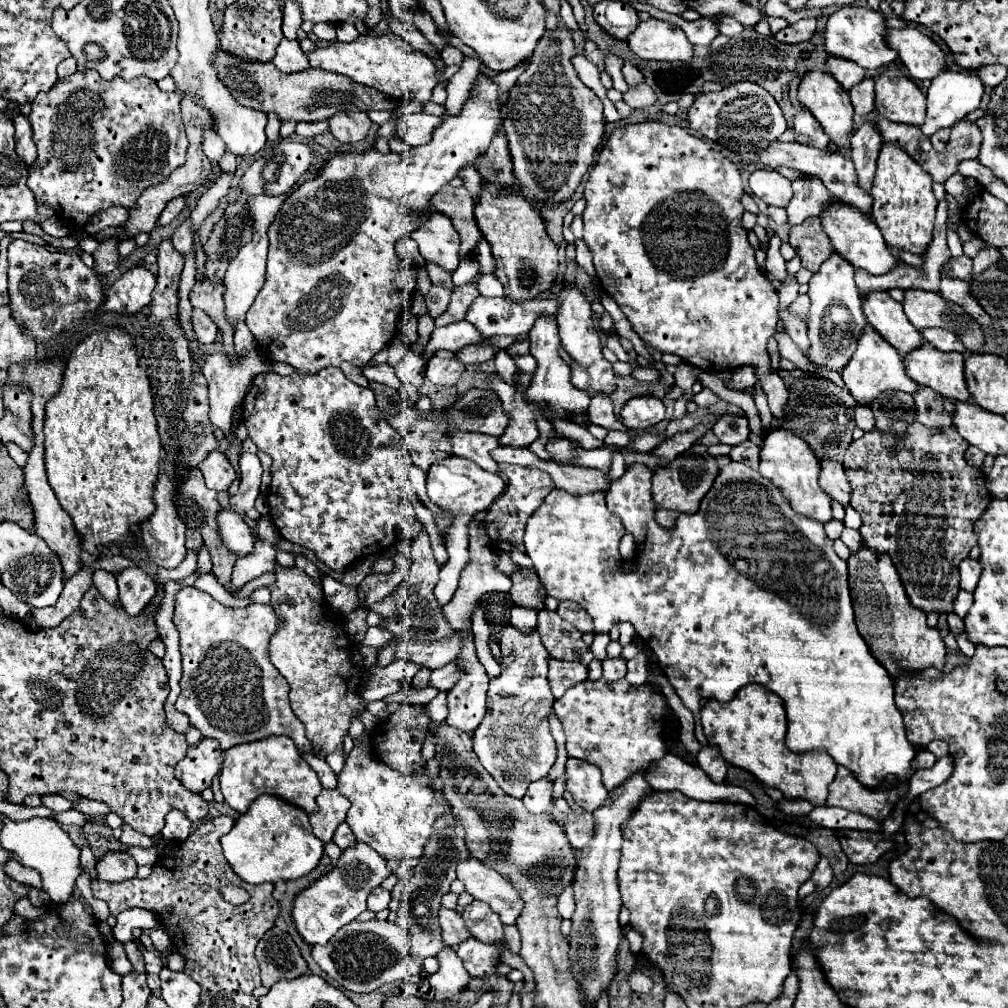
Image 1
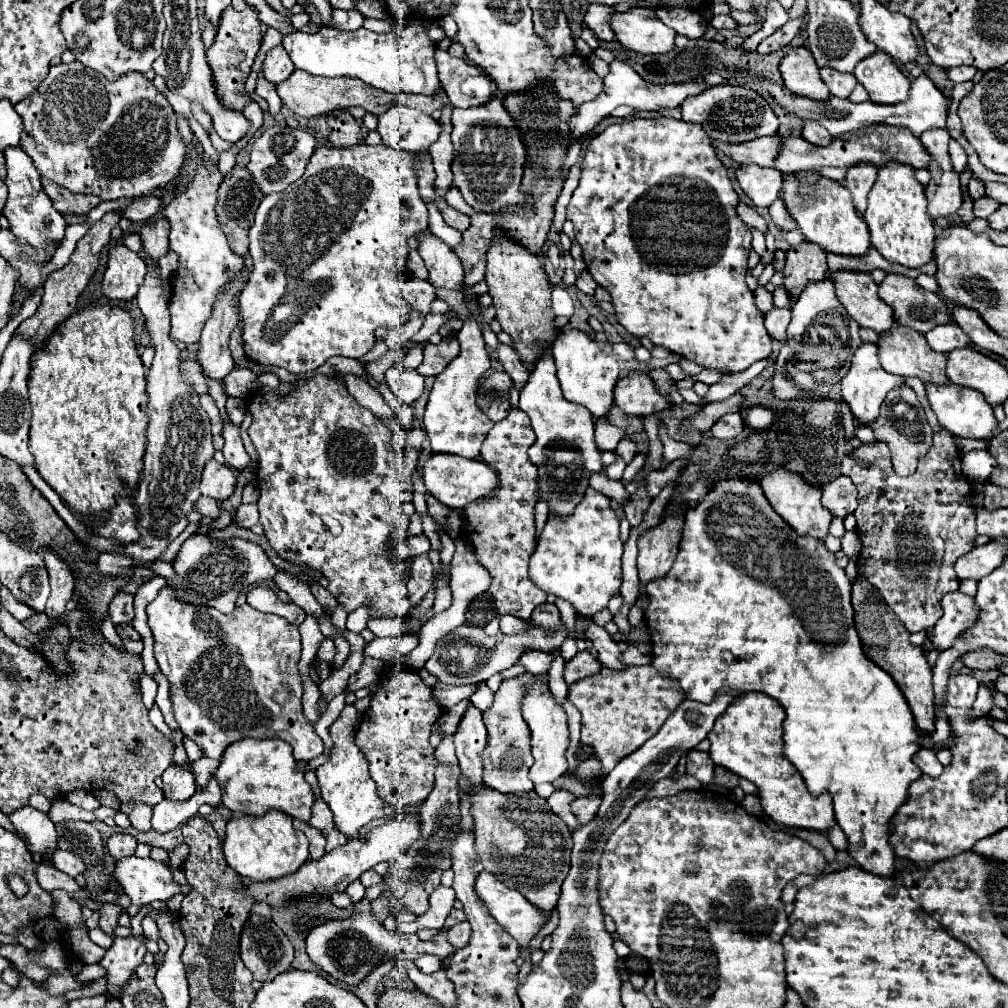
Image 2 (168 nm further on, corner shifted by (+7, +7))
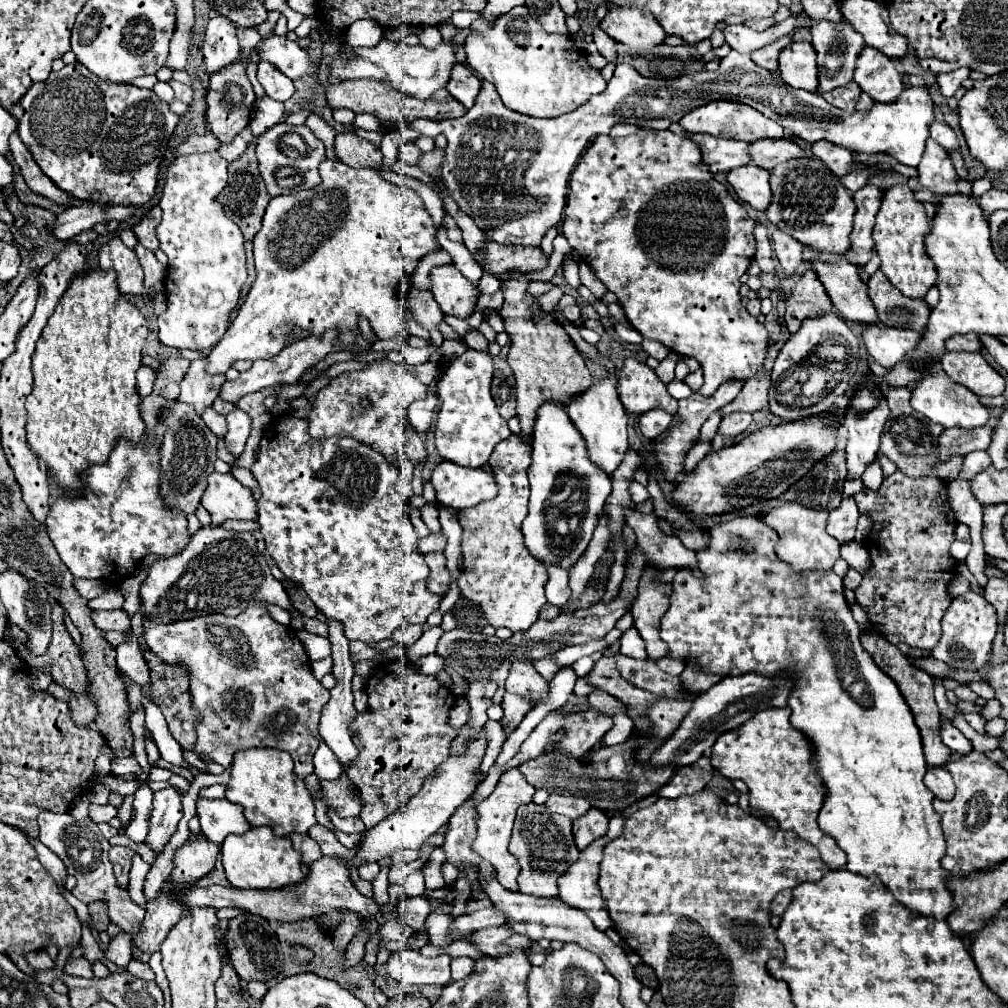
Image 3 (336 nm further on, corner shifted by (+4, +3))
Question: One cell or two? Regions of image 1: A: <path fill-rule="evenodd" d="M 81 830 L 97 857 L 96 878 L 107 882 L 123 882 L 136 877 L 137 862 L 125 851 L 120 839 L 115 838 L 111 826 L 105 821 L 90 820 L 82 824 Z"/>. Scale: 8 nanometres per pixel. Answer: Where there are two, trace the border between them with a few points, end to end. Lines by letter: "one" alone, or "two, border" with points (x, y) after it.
A: two, border (124, 850), (107, 850), (97, 858)

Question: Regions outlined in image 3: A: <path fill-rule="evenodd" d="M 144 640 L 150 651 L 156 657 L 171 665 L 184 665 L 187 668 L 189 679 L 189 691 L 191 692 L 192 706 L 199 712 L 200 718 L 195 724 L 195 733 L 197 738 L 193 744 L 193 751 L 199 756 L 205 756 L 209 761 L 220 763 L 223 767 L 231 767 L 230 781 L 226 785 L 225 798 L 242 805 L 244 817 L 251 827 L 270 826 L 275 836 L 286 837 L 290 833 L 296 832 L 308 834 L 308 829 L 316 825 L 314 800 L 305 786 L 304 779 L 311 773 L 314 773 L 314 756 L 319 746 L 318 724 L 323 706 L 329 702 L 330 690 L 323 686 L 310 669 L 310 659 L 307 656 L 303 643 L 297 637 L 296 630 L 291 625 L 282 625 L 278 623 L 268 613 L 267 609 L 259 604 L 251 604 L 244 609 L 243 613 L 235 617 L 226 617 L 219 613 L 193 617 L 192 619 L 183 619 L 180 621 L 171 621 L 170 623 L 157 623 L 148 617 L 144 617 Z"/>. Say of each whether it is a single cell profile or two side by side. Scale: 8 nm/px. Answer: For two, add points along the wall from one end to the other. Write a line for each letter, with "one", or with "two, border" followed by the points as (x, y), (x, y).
A: two, border (230, 766), (232, 756), (239, 749), (280, 748), (292, 758), (293, 771), (303, 779)

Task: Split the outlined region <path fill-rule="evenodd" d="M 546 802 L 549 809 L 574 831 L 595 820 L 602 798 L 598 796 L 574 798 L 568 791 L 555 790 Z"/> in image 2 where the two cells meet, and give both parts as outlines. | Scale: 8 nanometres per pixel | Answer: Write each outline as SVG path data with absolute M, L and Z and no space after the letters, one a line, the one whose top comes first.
M555 790L550 797L546 799L549 805L549 809L553 813L556 813L562 821L565 821L565 825L568 825L571 831L574 831L577 825L577 819L573 816L571 810L571 802L575 801L572 793L568 791Z
M598 796L575 798L575 801L571 802L573 816L577 819L575 830L584 828L584 825L595 820L601 802L602 798Z

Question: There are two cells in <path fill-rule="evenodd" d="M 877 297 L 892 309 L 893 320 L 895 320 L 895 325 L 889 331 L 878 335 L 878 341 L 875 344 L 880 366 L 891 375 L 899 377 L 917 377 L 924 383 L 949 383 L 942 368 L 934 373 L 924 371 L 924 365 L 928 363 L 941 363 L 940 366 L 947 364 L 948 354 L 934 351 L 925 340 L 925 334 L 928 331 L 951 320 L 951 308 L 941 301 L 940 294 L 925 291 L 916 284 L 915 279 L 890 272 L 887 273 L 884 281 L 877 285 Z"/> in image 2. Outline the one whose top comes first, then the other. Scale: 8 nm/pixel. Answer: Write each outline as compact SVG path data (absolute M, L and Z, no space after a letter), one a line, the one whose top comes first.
M887 273L884 281L877 285L877 297L892 309L895 324L912 328L917 333L926 334L936 326L946 324L951 320L951 308L941 301L940 294L925 291L916 284L915 279L899 273Z
M895 324L886 333L878 335L878 341L875 345L877 345L880 366L888 373L891 373L891 375L898 375L904 378L917 377L924 383L949 383L949 379L942 368L940 368L940 371L934 371L934 373L924 371L924 365L928 365L928 363L941 363L940 366L944 366L947 364L948 359L947 353L941 353L931 349L925 340L925 334L917 333L912 328Z

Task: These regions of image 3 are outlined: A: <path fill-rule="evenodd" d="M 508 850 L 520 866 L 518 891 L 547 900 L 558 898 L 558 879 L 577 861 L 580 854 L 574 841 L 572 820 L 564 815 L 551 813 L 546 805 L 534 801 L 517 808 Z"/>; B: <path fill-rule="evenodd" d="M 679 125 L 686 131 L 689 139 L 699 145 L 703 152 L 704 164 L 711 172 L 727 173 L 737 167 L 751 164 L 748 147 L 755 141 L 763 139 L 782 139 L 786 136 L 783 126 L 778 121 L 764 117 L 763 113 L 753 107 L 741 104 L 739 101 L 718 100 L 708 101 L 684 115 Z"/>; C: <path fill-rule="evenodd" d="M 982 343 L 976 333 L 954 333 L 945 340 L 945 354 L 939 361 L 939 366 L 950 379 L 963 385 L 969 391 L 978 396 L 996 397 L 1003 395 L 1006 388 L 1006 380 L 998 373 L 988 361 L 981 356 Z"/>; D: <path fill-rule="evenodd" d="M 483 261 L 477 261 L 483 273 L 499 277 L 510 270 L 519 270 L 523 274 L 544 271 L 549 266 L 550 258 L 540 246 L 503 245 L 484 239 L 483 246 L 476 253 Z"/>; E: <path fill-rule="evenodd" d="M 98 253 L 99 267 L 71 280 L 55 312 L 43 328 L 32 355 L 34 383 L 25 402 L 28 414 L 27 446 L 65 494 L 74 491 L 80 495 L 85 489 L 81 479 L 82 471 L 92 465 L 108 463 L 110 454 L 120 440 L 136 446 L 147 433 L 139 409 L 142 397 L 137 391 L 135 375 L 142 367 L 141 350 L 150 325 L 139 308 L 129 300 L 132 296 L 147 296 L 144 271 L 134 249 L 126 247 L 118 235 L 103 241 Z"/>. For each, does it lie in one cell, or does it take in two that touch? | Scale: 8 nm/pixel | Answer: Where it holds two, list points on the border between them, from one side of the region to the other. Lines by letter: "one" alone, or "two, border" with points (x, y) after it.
A: one
B: two, border (687, 135), (689, 133), (706, 133), (712, 136), (747, 140), (750, 143)
C: two, border (946, 352), (953, 350), (979, 352)
D: one
E: two, border (98, 268), (111, 270), (115, 275), (117, 289), (128, 297)

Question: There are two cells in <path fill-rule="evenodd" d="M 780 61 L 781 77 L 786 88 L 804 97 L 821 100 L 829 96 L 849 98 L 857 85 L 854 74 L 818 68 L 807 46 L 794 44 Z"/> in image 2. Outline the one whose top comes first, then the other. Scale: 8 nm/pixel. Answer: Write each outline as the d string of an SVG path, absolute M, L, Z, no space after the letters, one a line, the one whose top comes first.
M794 44L780 61L781 77L786 88L804 97L821 100L830 96L821 80L819 68L807 46Z
M819 68L819 74L833 97L849 98L857 85L857 79L851 72L839 73L830 68Z

